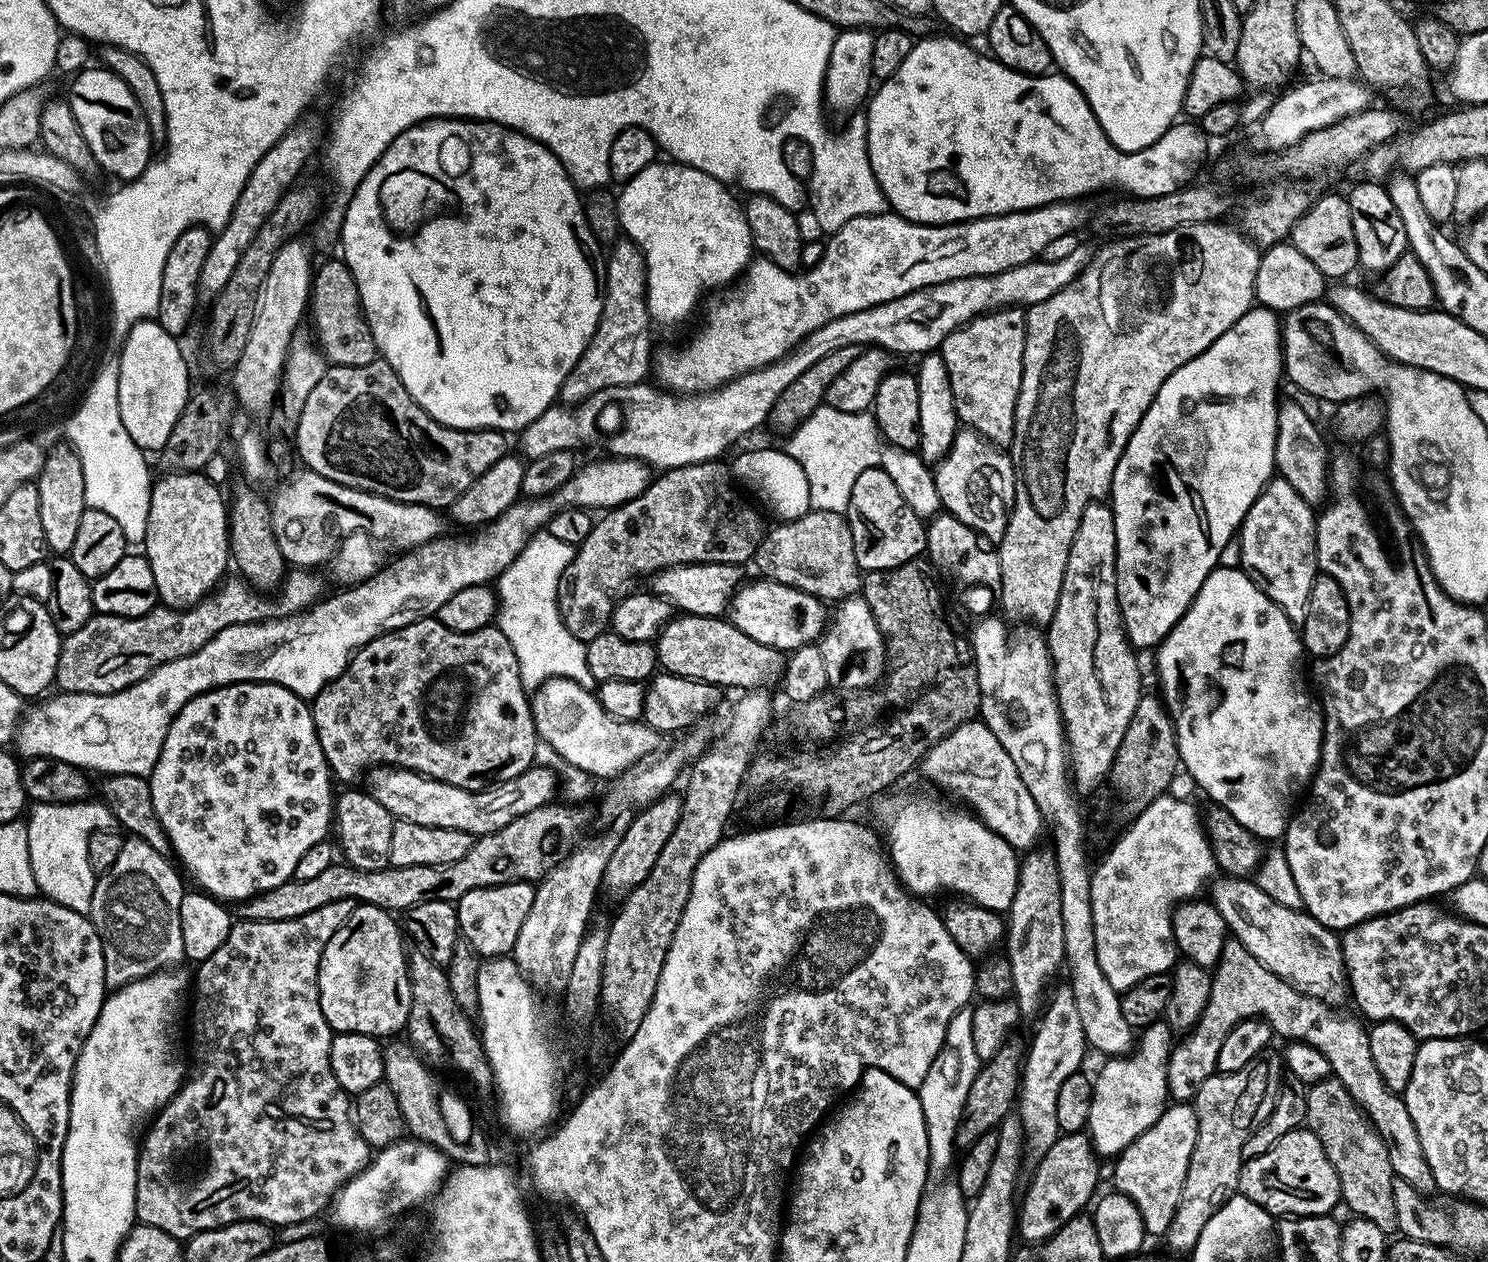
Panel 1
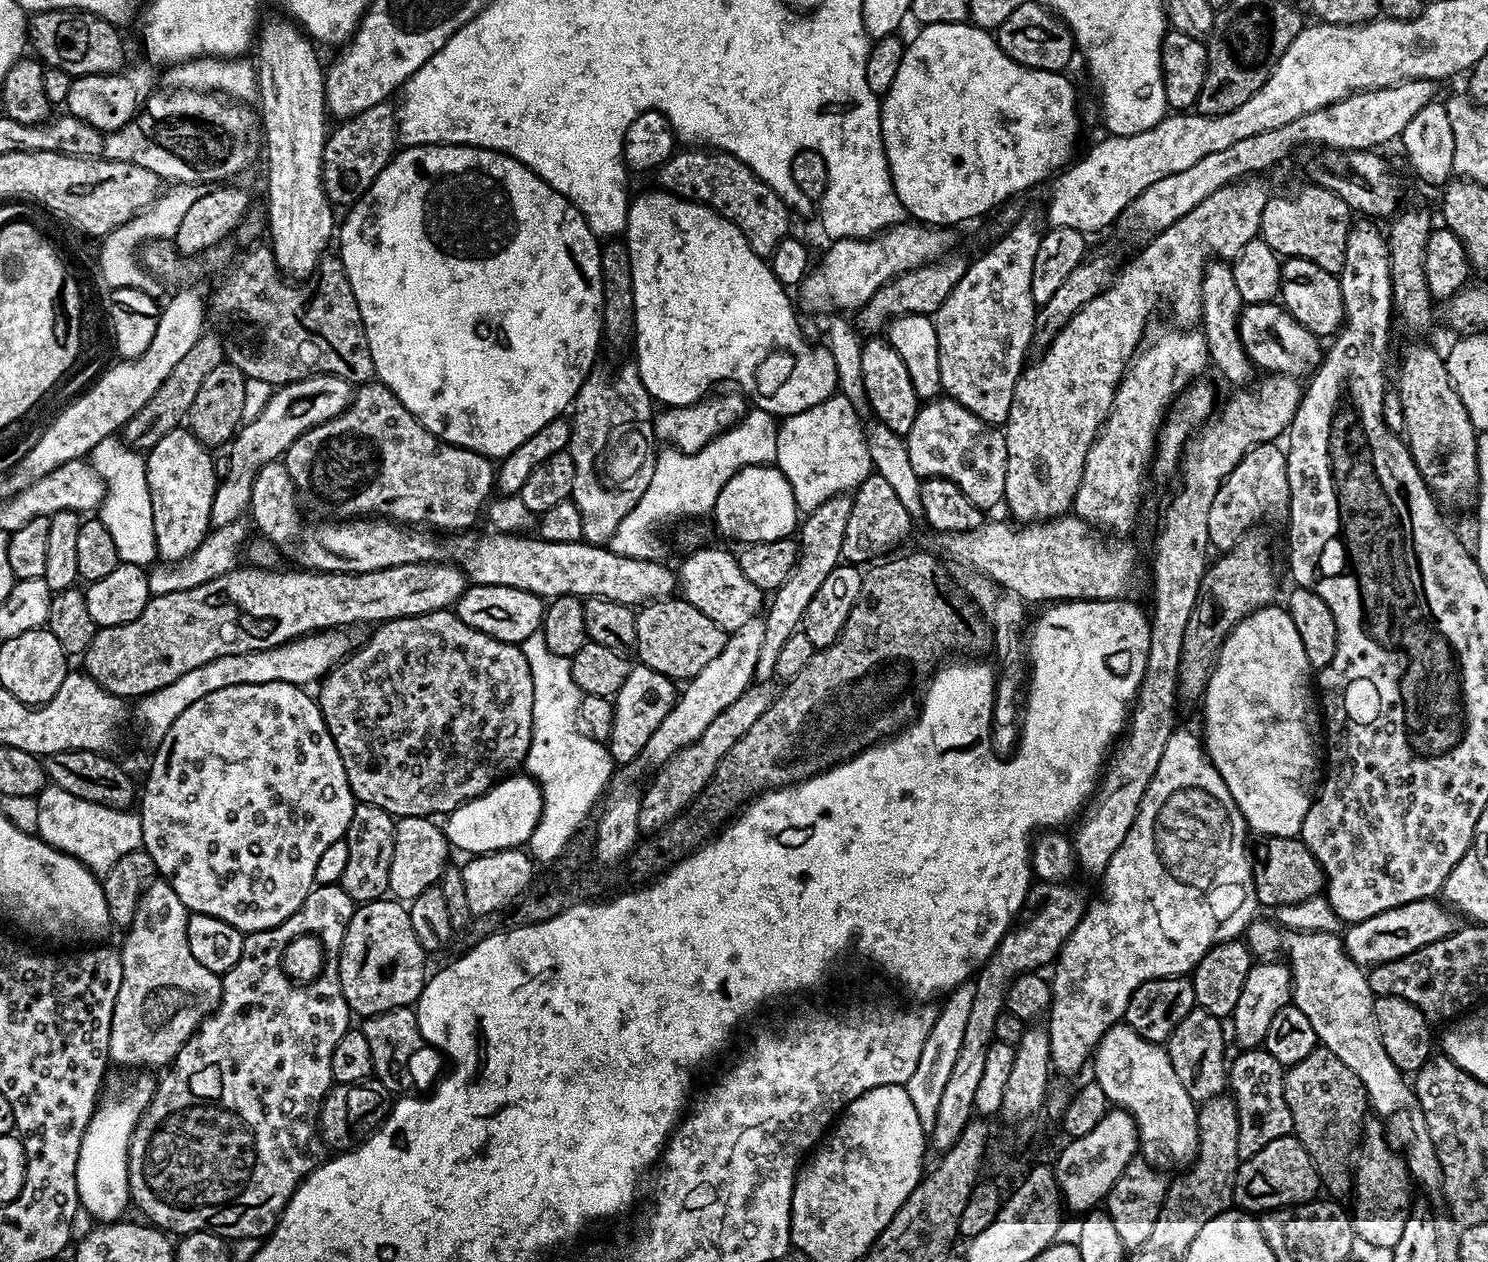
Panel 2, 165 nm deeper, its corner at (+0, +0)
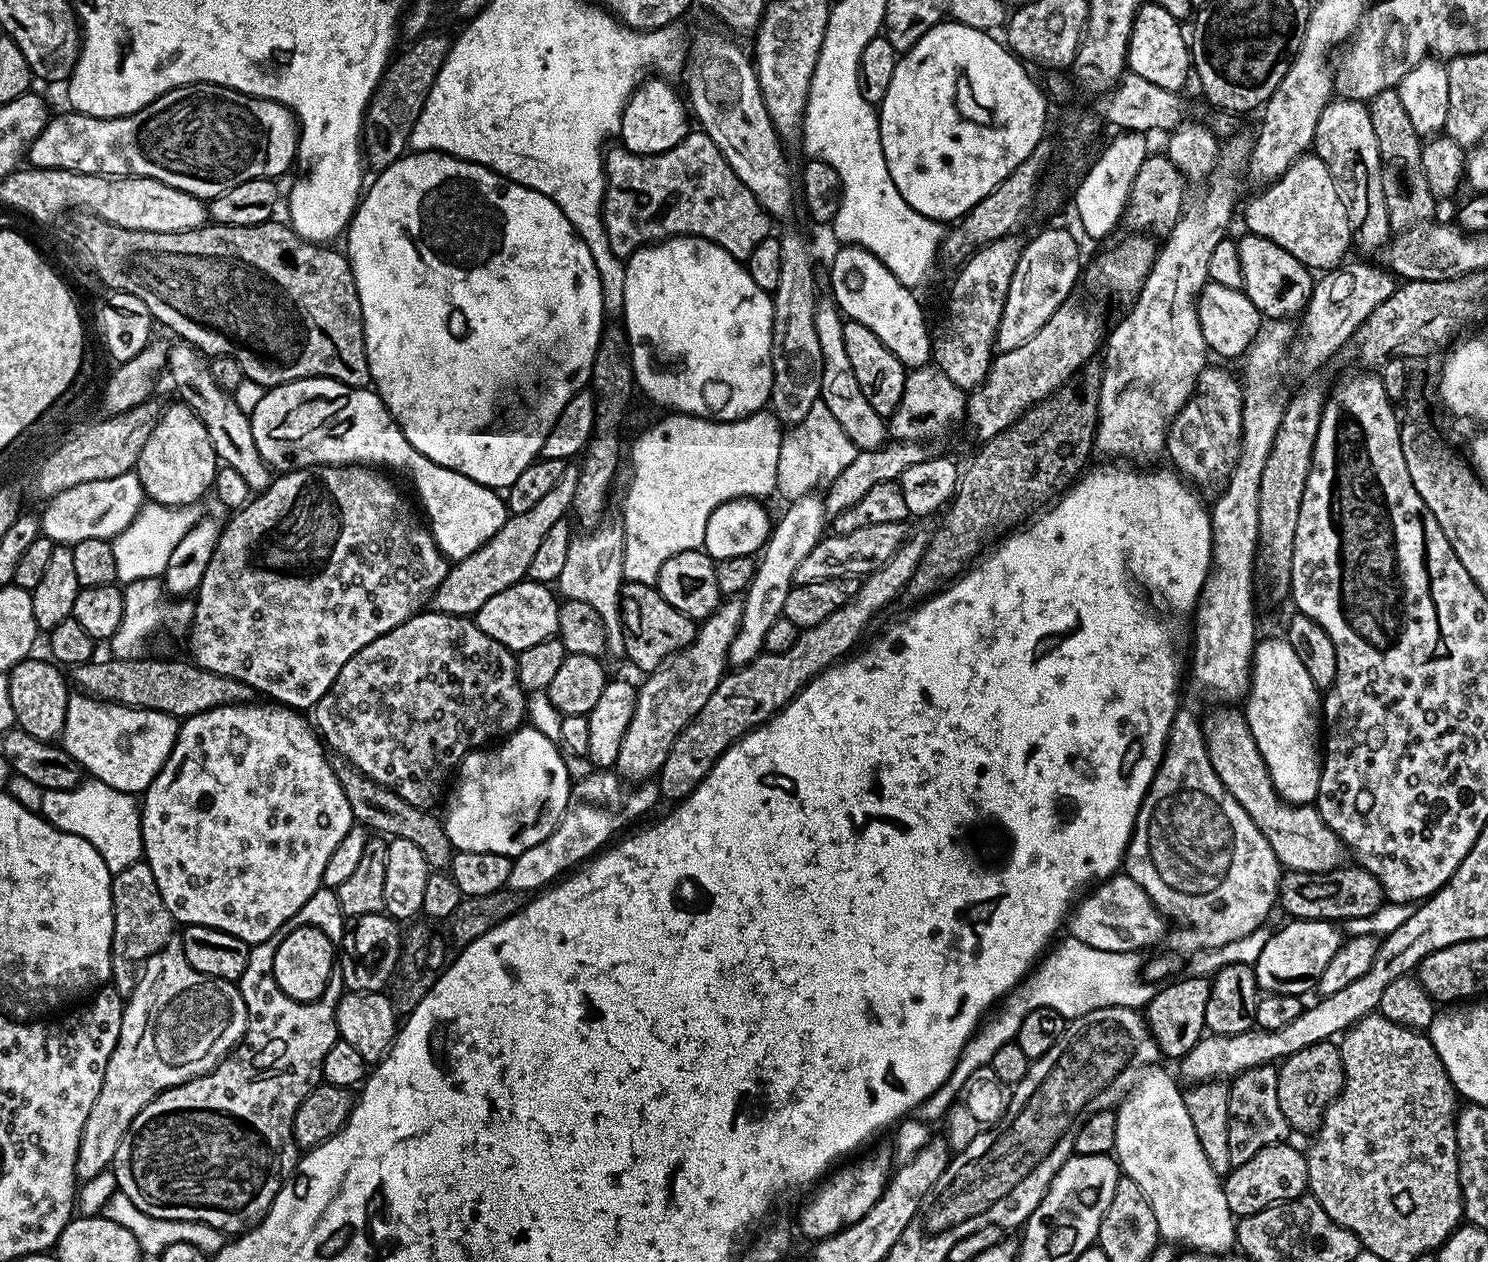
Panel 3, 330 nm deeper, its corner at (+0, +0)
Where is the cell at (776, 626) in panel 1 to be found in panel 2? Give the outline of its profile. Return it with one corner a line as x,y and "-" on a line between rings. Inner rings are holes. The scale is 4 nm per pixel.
704,547
689,551
692,553
681,562
678,567
678,588
690,606
702,610
710,622
731,634
761,615
762,593
758,586
754,586
754,582
750,582
750,578
746,578
746,574
742,574
739,559
733,553
731,556
724,548

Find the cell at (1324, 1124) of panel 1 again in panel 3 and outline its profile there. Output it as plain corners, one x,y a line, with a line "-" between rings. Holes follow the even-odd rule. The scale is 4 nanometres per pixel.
1332,1040
1314,1042
1314,1046
1306,1046
1306,1050
1298,1050
1298,1054
1285,1056
1279,1065
1278,1106
1282,1106
1282,1114
1286,1114
1286,1122
1293,1133
1319,1132
1324,1123
1324,1110
1332,1105
1336,1095
1344,1085
1344,1067
1340,1057
1340,1049

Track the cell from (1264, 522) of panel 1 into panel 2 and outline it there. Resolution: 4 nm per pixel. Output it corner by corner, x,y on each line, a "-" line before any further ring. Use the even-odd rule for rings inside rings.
1279,443
1256,444
1241,461
1234,466
1227,477
1221,482
1220,489
1214,495
1209,512
1209,542
1213,549
1221,553
1228,552
1235,546
1236,541
1245,532
1255,529
1259,520
1272,516
1275,512
1283,513
1288,506
1290,498
1290,482
1288,481
1288,458
1285,449

